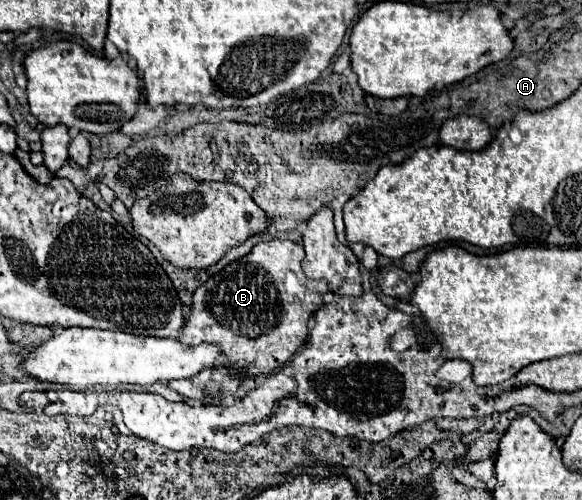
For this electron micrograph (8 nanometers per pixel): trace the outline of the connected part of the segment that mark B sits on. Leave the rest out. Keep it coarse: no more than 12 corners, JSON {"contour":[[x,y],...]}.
{"contour":[[261,241],[193,293],[185,345],[271,373],[309,337],[325,281]]}

